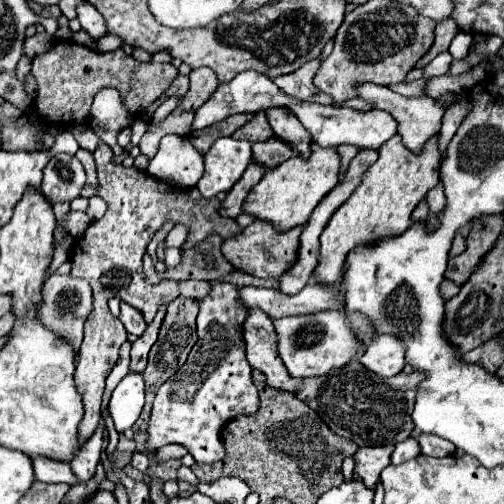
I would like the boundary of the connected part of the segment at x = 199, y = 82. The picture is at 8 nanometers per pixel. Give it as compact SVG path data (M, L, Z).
M206 66L194 68L190 72L190 90L186 92L184 98L178 100L178 108L194 112L198 106L202 106L208 100L208 96L216 90L216 86L218 86L218 78L210 68Z

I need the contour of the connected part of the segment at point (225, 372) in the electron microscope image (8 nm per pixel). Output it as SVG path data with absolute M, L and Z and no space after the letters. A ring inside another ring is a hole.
M214 284L210 294L200 300L198 314L198 342L194 344L186 364L166 380L156 392L156 400L152 406L152 418L148 424L148 448L160 448L164 444L182 444L194 456L198 464L214 464L224 458L222 444L222 426L238 414L254 414L260 408L258 390L252 382L252 366L244 356L244 340L242 340L242 322L246 320L246 308L238 300L238 292L234 284Z

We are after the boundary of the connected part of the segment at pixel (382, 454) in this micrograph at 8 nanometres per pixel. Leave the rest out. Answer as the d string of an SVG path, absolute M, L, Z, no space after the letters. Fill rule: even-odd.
M368 446L368 448L358 448L354 454L354 478L364 480L366 486L374 486L380 478L380 472L390 464L390 454L394 446Z

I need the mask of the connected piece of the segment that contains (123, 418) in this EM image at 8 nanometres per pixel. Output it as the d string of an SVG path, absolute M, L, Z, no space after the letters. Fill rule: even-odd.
M130 372L114 388L108 404L118 434L128 430L138 420L142 406L144 406L144 376L140 372Z

